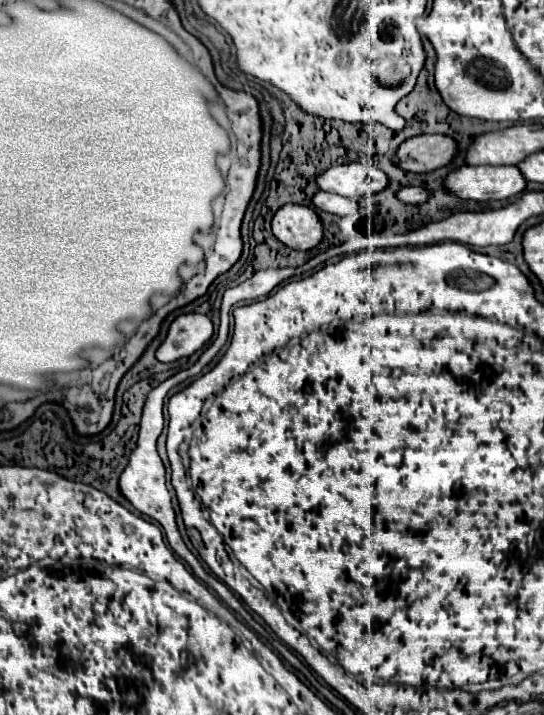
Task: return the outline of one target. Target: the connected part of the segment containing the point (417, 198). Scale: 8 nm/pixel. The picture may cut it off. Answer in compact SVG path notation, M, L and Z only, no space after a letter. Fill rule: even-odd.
M408 186L408 188L400 188L396 192L396 198L404 204L422 204L424 200L428 200L428 190L424 188L416 188L416 186Z

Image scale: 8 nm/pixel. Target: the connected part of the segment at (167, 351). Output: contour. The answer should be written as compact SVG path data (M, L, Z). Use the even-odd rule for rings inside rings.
M182 314L178 316L168 330L166 340L156 350L160 362L174 362L178 358L192 356L212 338L212 322L204 314Z

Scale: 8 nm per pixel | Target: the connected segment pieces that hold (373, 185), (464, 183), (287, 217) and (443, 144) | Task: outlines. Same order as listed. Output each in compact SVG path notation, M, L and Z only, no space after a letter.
M360 162L332 166L316 176L318 190L346 198L358 198L372 192L380 192L386 188L386 184L388 178L382 170Z
M460 166L444 178L446 192L462 200L506 200L526 188L516 166Z
M284 204L272 218L272 232L292 250L310 250L322 240L322 222L308 206Z
M414 136L400 144L394 164L406 172L432 172L446 166L456 154L456 142L448 136Z

